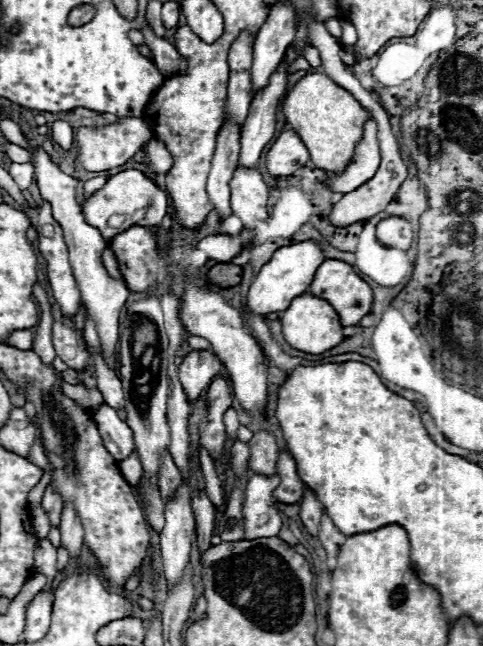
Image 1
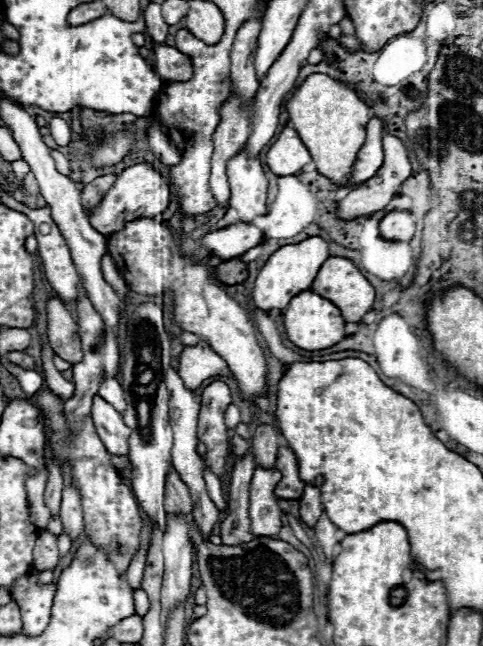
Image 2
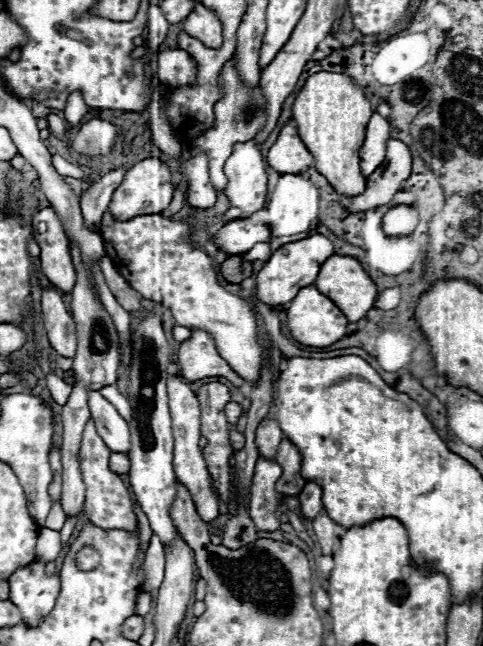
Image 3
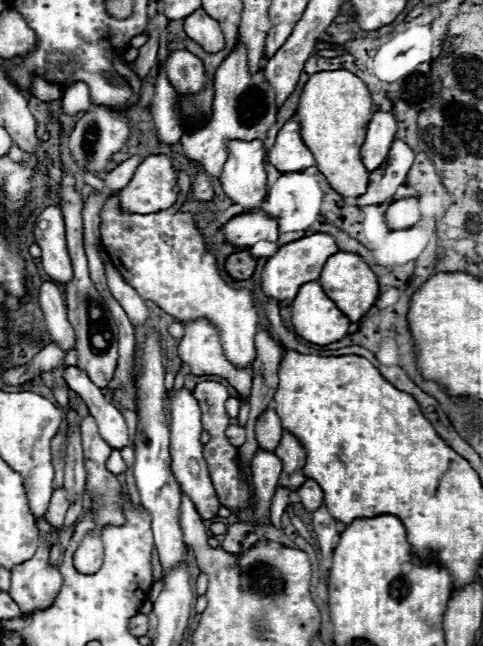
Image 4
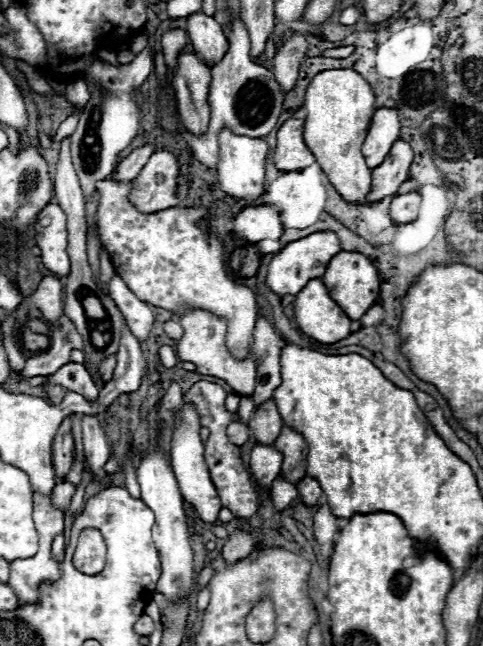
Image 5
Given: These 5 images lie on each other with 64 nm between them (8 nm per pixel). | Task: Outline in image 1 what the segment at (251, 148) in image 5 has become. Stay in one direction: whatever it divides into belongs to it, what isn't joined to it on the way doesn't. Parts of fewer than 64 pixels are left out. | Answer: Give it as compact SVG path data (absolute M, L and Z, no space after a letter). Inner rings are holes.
M238 168L230 180L232 212L242 220L246 230L268 218L268 186L258 170Z

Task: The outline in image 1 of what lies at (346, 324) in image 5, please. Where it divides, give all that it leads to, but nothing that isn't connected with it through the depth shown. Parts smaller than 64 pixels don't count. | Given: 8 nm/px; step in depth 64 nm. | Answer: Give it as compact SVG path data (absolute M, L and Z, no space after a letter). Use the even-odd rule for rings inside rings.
M302 294L302 296L294 298L292 304L288 306L288 310L282 312L280 322L282 322L284 340L292 348L308 352L308 354L322 354L326 350L332 350L334 346L338 346L344 340L342 324L340 324L336 310L326 300L320 300L310 294Z

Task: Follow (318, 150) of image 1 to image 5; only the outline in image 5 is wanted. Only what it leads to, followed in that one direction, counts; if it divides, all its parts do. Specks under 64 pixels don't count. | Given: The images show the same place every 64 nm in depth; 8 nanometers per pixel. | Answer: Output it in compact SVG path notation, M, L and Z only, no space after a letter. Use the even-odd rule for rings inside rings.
M350 68L324 70L308 84L304 104L304 142L316 156L316 162L326 172L336 192L354 204L366 204L364 198L370 192L370 174L364 156L360 152L370 118L374 114L374 92L370 84Z

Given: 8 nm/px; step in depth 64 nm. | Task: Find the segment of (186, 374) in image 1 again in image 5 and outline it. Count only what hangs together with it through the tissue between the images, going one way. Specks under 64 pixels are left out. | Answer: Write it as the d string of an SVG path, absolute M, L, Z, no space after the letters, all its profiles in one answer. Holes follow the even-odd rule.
M188 310L186 314L182 314L180 324L184 328L184 336L178 340L178 348L176 354L182 362L192 362L196 366L196 372L200 374L208 374L208 376L216 376L226 380L238 396L250 396L254 390L254 378L256 378L256 366L254 366L254 358L248 356L244 360L234 360L226 348L226 322L210 312L204 310Z

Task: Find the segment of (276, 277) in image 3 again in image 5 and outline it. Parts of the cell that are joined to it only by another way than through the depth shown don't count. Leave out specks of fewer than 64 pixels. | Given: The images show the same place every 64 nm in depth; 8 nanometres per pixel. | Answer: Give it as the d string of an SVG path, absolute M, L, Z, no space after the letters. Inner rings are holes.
M314 232L306 238L300 238L296 242L286 244L278 254L274 254L272 262L268 264L268 274L266 274L266 286L278 294L278 296L286 296L286 294L298 294L310 280L320 278L330 262L330 258L334 254L338 254L340 242L338 236L334 232Z

